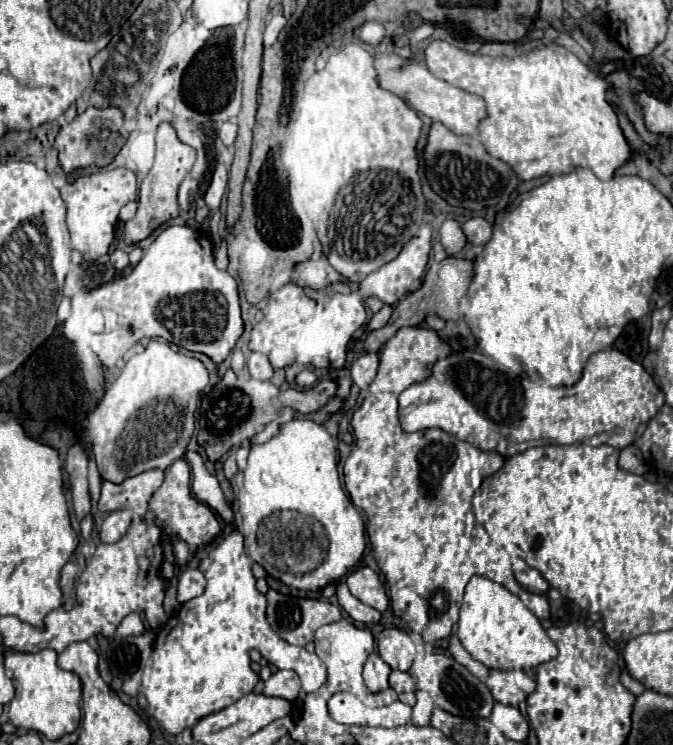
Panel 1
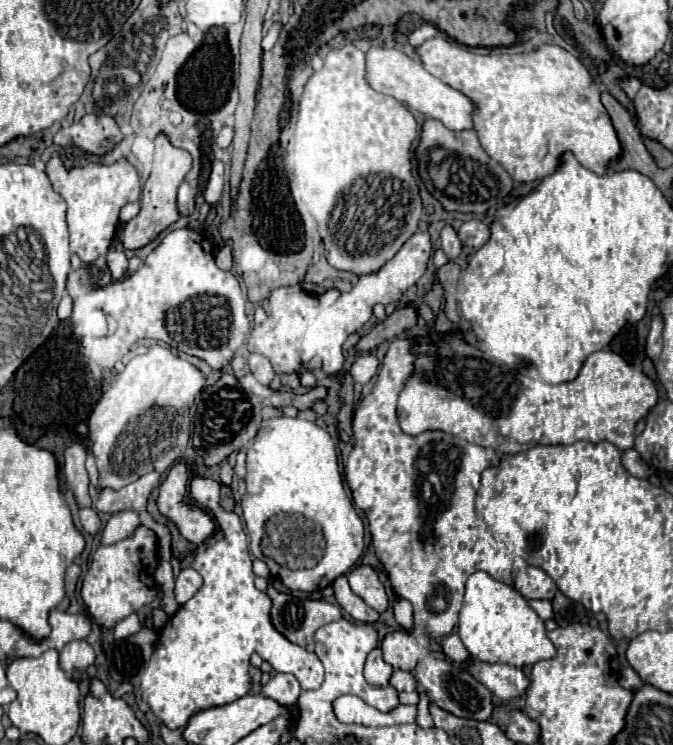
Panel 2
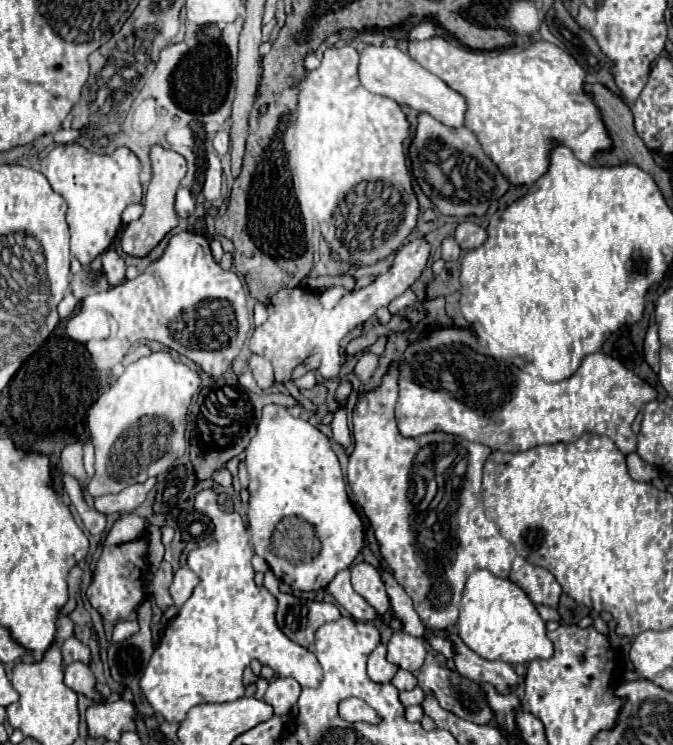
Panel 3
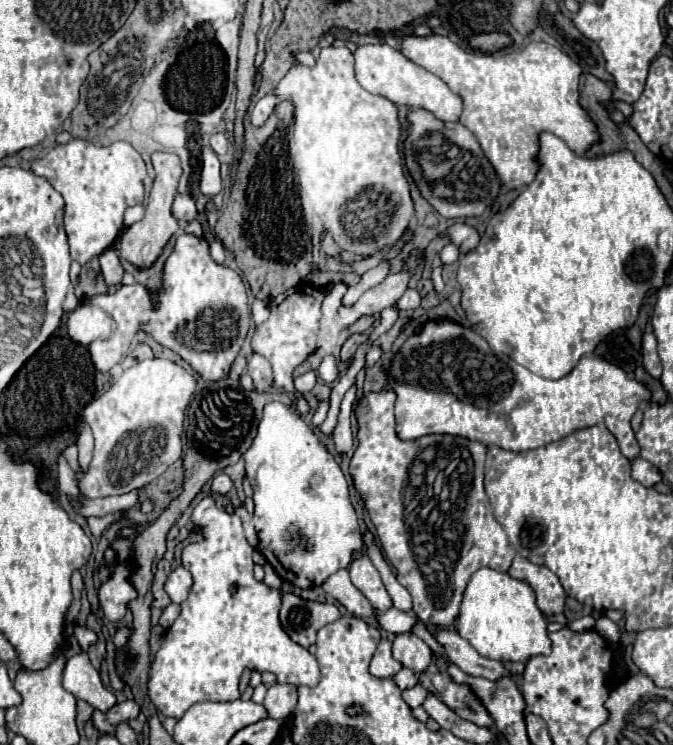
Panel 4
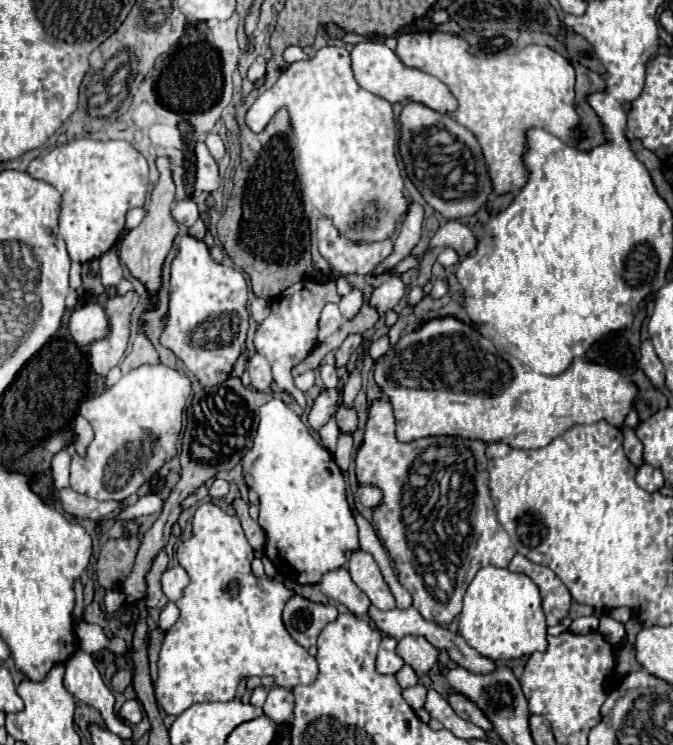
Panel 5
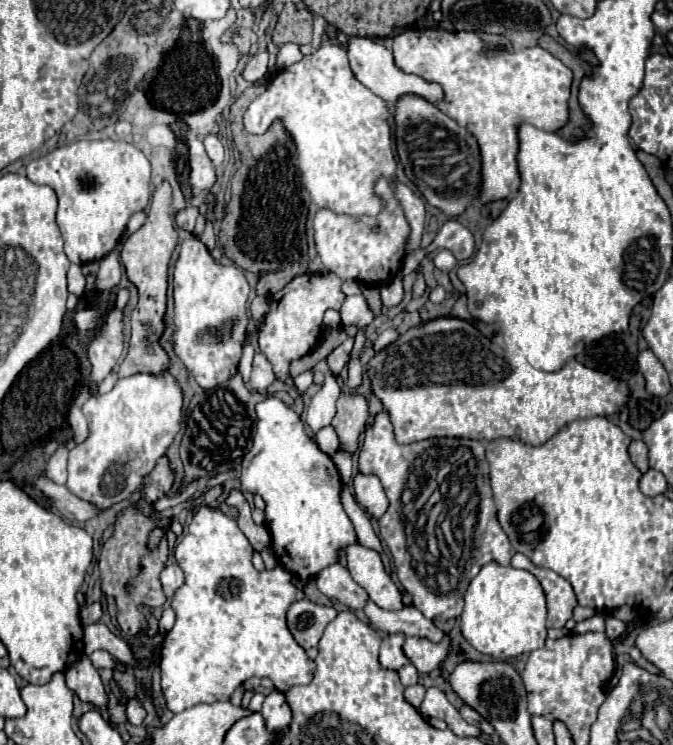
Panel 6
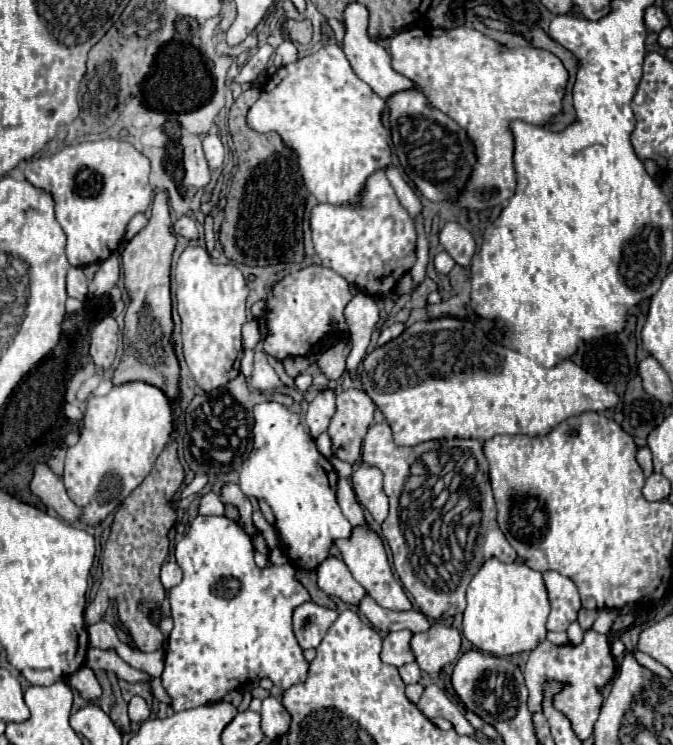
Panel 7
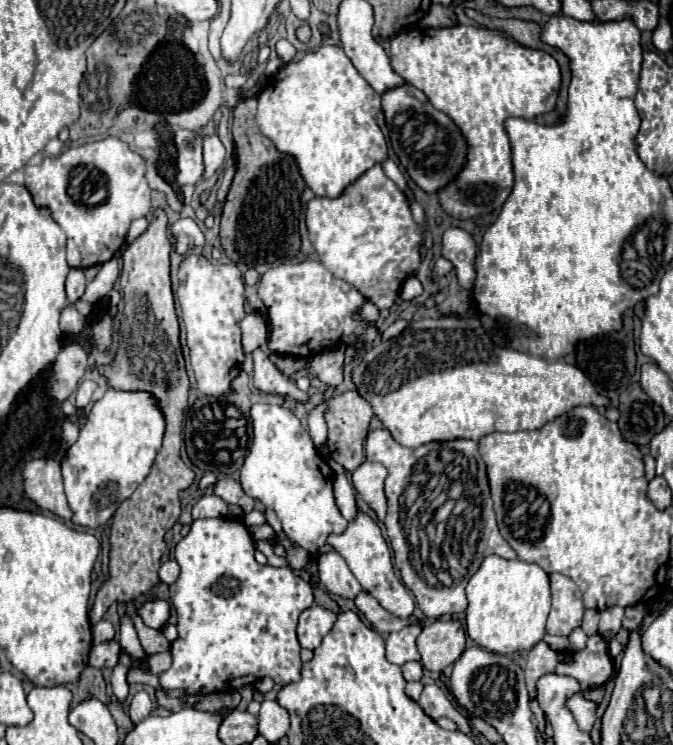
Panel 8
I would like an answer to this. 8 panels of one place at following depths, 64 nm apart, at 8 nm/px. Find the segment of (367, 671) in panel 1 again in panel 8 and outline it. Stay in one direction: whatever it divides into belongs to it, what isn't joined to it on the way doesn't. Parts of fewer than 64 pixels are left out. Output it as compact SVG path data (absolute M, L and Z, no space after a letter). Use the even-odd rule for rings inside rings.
M412 624L402 628L400 632L392 632L386 638L386 660L392 664L406 664L410 660L420 660L420 654L416 650L416 636L420 634L420 626Z

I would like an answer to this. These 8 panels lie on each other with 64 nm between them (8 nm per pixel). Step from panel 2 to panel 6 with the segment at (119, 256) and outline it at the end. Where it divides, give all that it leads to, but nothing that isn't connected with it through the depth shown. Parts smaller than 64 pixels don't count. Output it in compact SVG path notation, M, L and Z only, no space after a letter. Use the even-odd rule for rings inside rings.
M114 250L100 260L100 272L96 278L96 288L98 290L112 290L114 286L120 284L120 278L122 278L120 260L118 260L118 254Z

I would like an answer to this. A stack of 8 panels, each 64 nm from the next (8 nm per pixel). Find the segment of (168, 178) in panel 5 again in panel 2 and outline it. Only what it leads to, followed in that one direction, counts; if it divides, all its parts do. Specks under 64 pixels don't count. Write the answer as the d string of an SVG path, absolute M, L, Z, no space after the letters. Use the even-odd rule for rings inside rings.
M160 132L156 136L156 152L154 152L154 164L152 164L152 172L142 188L142 198L140 198L140 212L134 220L126 222L124 230L122 230L122 244L128 250L136 250L146 246L150 240L154 240L164 228L168 228L170 224L174 224L178 220L178 208L176 208L176 190L178 184L184 180L184 176L188 174L188 170L192 168L192 156L188 150L184 148L176 148L170 138Z

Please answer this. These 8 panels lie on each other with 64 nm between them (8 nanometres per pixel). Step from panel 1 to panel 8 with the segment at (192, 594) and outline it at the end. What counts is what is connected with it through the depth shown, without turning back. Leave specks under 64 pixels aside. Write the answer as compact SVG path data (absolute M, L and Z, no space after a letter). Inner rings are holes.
M166 560L160 568L160 580L170 586L178 580L178 576L180 576L180 566L176 564L176 560Z

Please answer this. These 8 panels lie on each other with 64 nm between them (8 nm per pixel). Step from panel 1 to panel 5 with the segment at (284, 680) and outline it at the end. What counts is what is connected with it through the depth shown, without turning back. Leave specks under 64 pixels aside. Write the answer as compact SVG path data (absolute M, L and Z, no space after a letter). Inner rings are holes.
M274 686L268 690L268 698L266 704L262 706L264 714L274 720L276 724L284 724L292 718L292 710L294 710L294 694L290 688L280 688Z

